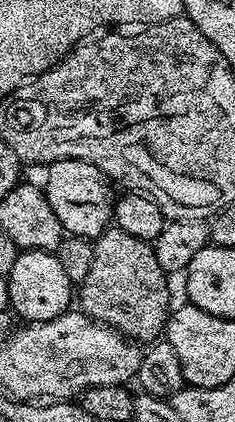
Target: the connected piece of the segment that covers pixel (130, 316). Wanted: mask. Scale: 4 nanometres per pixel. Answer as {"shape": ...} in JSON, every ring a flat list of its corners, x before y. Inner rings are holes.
{"shape":[[111,226,93,241,94,257,92,266,88,269,88,278,77,289,76,300,80,303,81,311,97,320,100,324,106,324,110,328,121,332,123,336,129,336,135,342,154,342,165,333,166,321,170,319,172,303,170,304,170,284,168,273,156,262,156,254,151,241,132,238,132,234,124,234,116,226]]}

